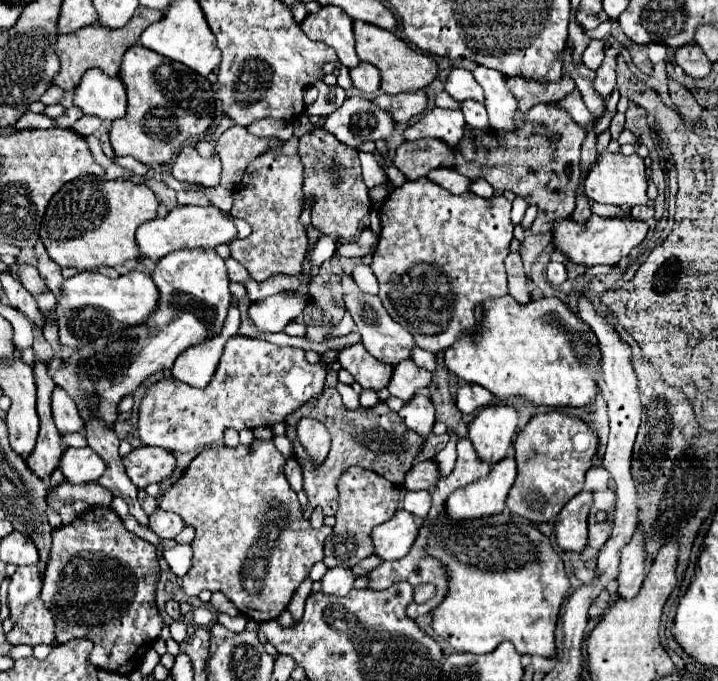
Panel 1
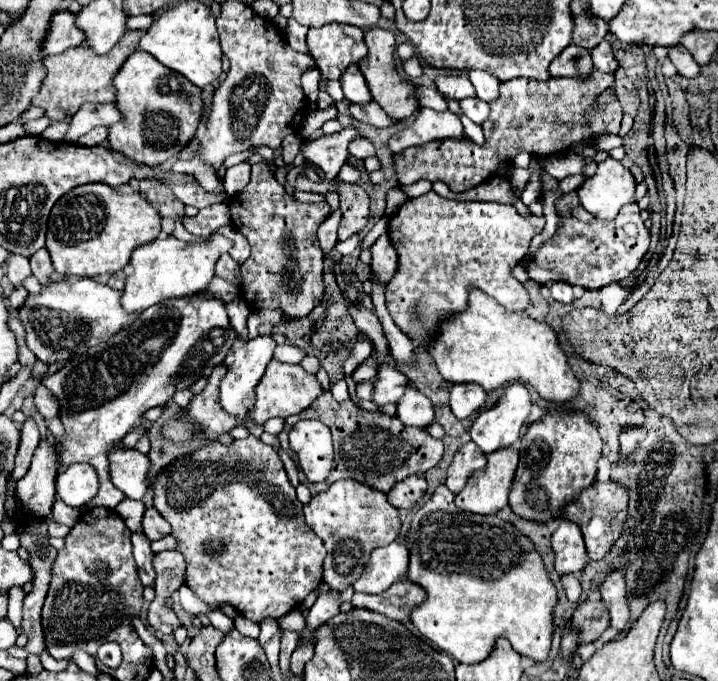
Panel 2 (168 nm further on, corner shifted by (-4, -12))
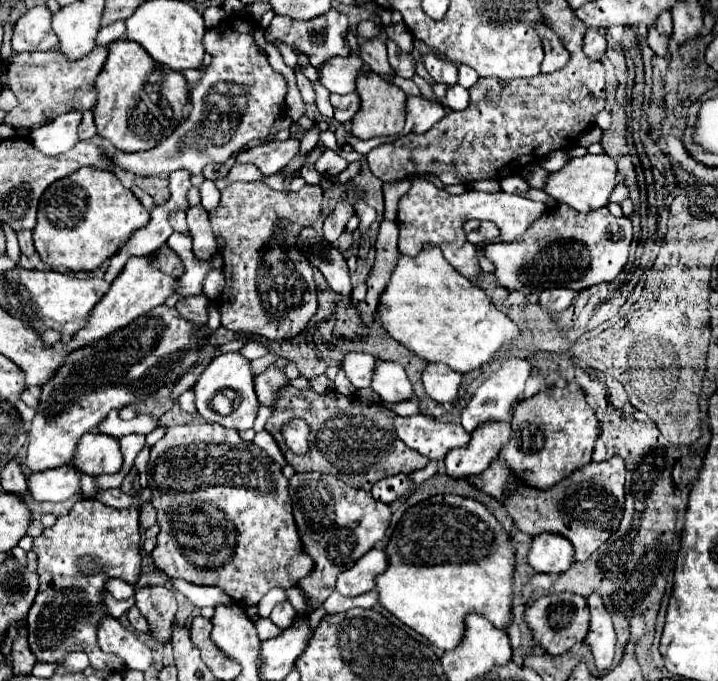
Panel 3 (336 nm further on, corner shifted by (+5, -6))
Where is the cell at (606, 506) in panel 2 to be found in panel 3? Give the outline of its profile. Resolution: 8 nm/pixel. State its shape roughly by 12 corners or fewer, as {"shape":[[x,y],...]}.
{"shape":[[496,458],[466,482],[530,536],[568,538],[584,562],[618,530],[624,460],[548,490]]}

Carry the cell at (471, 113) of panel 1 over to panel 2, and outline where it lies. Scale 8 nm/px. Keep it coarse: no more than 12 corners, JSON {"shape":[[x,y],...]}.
{"shape":[[479,98],[459,102],[463,114],[475,124],[489,118],[489,104]]}

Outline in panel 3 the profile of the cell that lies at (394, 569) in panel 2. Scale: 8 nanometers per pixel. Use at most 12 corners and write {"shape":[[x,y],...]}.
{"shape":[[372,548],[338,576],[342,596],[376,588],[374,578],[388,566],[384,550]]}

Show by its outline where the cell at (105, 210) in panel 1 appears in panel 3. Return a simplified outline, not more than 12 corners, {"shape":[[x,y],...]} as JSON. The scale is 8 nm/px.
{"shape":[[78,168],[38,204],[52,268],[96,270],[150,212],[122,182]]}

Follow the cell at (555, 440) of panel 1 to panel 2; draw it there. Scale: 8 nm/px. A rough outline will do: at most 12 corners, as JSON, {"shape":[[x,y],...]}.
{"shape":[[583,416],[521,440],[509,508],[549,522],[595,480],[603,440]]}

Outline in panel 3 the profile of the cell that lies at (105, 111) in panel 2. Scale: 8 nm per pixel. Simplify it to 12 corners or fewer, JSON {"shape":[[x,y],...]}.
{"shape":[[80,112],[58,116],[30,132],[32,146],[58,156],[78,142]]}

